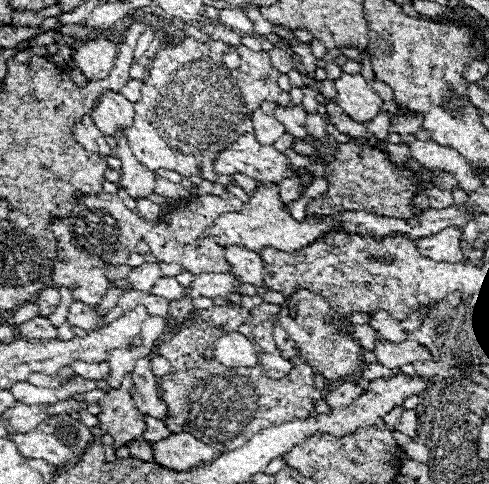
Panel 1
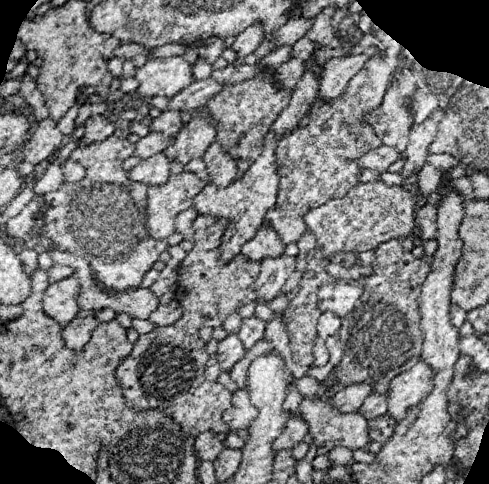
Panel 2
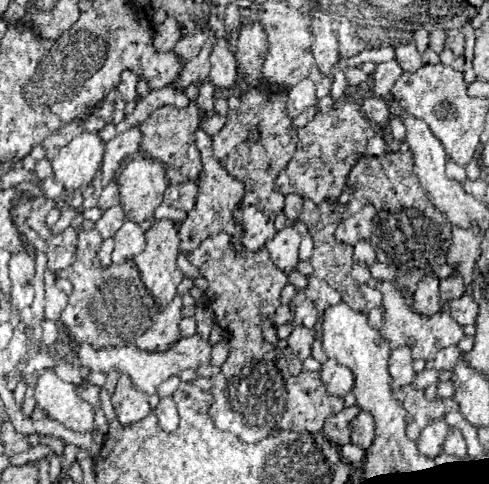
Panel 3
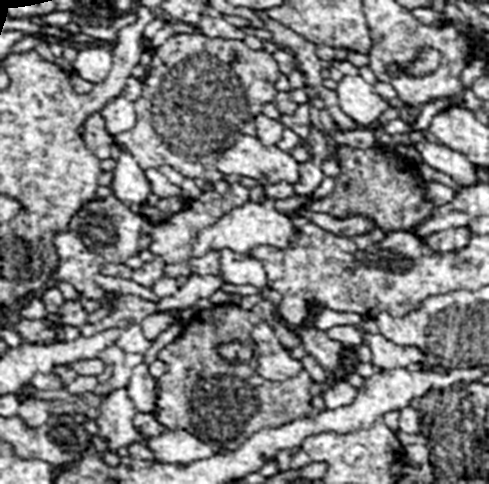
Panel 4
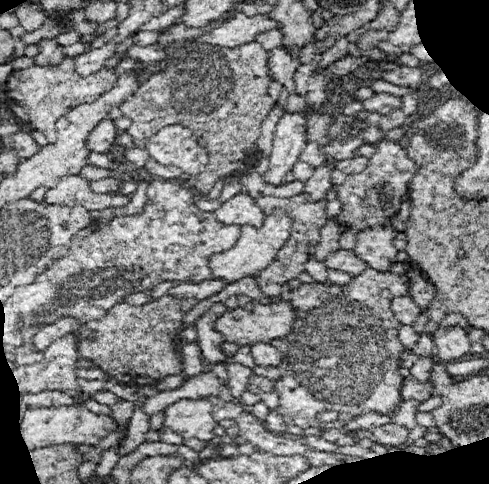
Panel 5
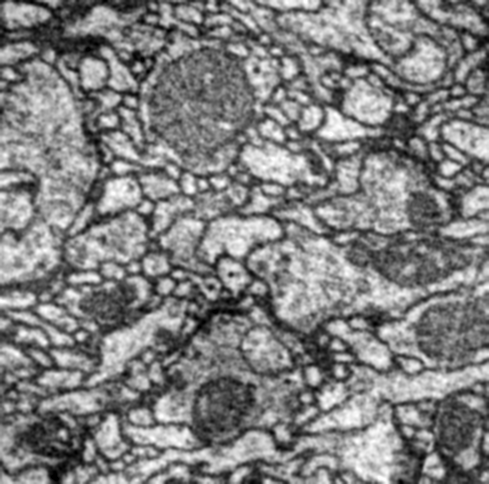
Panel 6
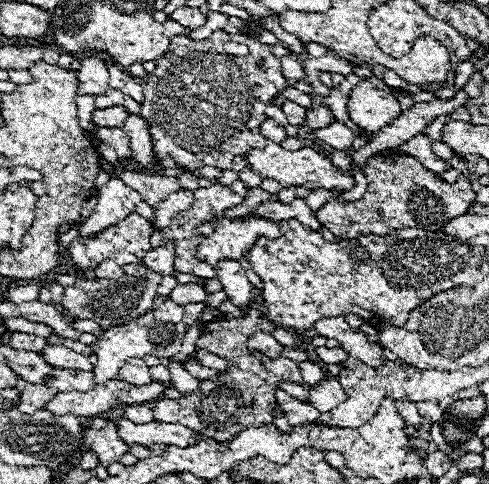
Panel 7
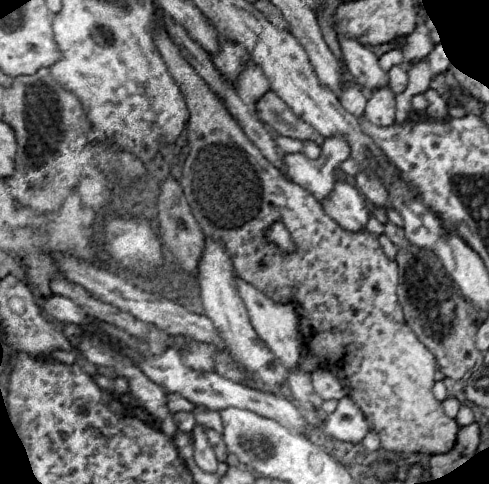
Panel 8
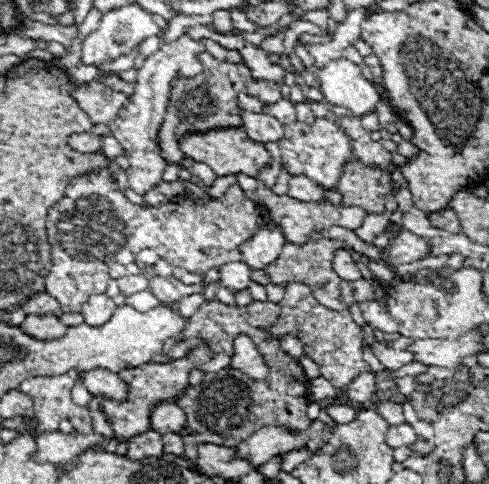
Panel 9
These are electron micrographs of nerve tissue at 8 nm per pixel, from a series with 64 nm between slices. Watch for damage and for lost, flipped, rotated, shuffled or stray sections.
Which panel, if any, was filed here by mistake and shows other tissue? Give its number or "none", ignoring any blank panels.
8

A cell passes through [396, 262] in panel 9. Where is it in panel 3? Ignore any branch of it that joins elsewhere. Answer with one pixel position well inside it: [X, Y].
[223, 75]

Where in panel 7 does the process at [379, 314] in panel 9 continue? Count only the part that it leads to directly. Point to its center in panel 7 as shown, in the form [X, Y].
[462, 327]

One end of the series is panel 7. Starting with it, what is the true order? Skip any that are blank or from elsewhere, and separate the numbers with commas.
7, 6, 5, 4, 1, 2, 3, 9

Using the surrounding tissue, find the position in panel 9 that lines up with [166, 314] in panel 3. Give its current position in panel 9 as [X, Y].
[185, 153]

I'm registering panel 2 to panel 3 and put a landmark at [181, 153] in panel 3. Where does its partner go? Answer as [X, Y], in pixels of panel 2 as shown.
[246, 133]

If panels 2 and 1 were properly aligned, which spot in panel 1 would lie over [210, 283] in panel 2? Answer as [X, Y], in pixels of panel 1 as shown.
[192, 230]

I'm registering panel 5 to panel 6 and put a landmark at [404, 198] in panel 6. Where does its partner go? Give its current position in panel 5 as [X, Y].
[115, 345]

